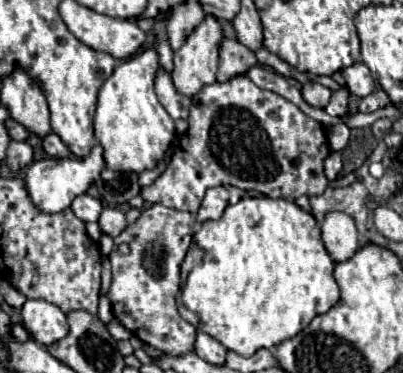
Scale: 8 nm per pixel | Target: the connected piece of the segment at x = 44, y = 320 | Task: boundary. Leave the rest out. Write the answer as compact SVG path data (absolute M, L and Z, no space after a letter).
M27 300L21 308L21 316L31 338L43 346L51 346L69 332L63 310L47 300Z

